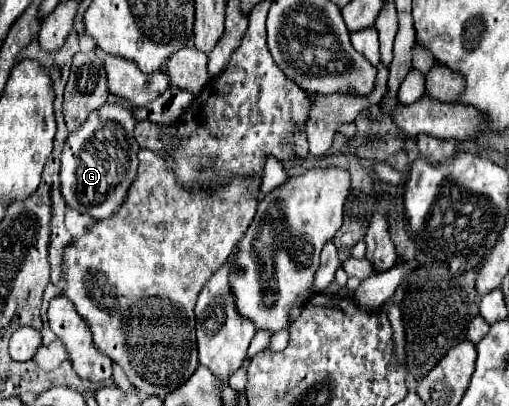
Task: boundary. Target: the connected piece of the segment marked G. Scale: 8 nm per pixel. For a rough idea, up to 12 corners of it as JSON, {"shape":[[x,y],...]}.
{"shape":[[104,104],[70,132],[66,204],[106,220],[138,170],[138,120]]}

